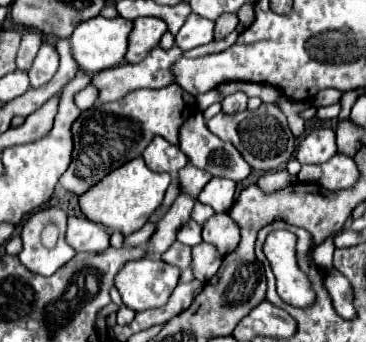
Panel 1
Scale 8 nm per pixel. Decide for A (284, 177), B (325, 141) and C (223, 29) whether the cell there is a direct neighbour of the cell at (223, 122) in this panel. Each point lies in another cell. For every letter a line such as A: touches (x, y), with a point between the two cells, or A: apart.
A: touches (274, 169)
B: touches (295, 147)
C: apart

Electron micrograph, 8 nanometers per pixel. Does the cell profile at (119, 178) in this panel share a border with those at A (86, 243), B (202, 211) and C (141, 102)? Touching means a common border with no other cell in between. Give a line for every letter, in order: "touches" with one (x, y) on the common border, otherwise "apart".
A: touches (96, 222)
B: apart
C: touches (109, 173)

